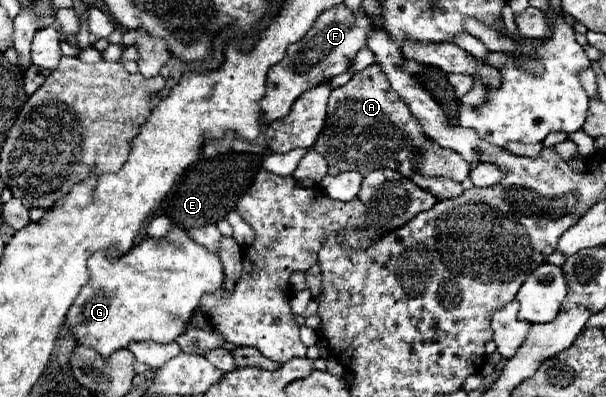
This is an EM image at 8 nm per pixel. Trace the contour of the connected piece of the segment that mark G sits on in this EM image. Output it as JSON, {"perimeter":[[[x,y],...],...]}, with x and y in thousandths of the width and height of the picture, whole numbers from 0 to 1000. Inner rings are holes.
{"perimeter":[[[284,569],[271,599],[241,594],[195,655],[158,635],[145,675],[149,710],[112,781],[109,816],[129,866],[155,877],[172,902],[215,861],[287,861],[307,831],[330,751],[356,736],[370,710],[363,645],[323,615],[294,569]]]}

